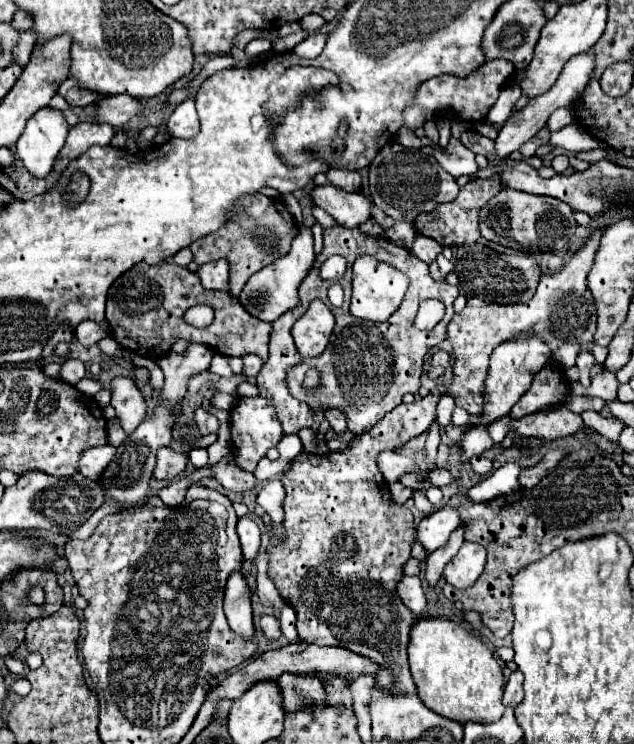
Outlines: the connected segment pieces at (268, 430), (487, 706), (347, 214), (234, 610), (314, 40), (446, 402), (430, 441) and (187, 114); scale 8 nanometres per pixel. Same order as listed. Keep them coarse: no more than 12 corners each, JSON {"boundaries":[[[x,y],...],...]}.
{"boundaries":[[[262,397],[230,411],[236,463],[254,473],[282,439],[282,423]],[[418,619],[418,697],[460,725],[502,715],[494,653],[454,621]],[[332,183],[314,187],[314,205],[354,229],[372,219],[374,203]],[[240,573],[226,583],[224,613],[230,629],[252,639],[250,591]],[[314,33],[294,47],[302,57],[318,57],[328,33]],[[444,395],[438,403],[438,421],[442,427],[450,423],[454,399]],[[434,423],[426,439],[426,471],[436,467],[440,427]],[[194,99],[182,101],[166,121],[172,137],[198,133]]]}

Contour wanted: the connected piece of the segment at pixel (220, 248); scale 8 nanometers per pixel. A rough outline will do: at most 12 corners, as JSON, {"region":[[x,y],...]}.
{"region":[[246,195],[242,211],[190,245],[198,265],[230,263],[234,297],[286,255],[298,225],[282,201]]}

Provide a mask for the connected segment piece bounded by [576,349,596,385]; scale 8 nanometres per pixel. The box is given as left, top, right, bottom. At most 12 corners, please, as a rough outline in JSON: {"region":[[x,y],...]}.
{"region":[[582,349],[576,365],[580,369],[580,383],[590,385],[590,367],[596,359]]}

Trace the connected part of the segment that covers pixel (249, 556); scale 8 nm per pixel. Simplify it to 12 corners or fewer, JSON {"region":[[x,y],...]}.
{"region":[[250,517],[238,519],[244,561],[260,549],[260,527]]}

